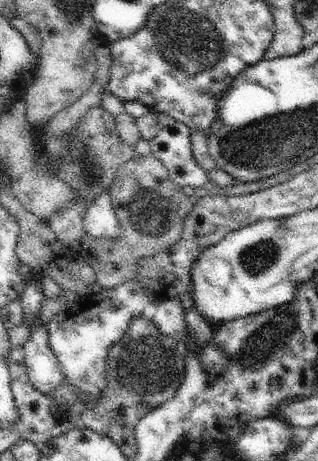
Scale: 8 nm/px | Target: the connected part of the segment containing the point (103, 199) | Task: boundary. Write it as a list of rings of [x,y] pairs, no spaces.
[[[110,190],[98,194],[84,217],[85,234],[96,239],[112,239],[120,236],[121,224],[116,216]]]

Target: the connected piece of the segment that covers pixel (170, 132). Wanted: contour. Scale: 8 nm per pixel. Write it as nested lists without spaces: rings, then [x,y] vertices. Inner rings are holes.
[[[156,112],[156,120],[160,125],[157,135],[149,141],[151,152],[164,164],[170,180],[179,187],[212,189],[208,180],[192,152],[191,128],[170,115]]]

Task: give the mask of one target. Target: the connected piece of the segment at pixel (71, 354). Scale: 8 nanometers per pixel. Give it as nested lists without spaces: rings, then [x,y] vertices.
[[[135,278],[118,288],[83,296],[47,323],[50,348],[55,352],[68,384],[76,388],[86,405],[96,402],[104,388],[108,388],[104,372],[110,348],[124,338],[132,318],[143,316],[144,308],[153,298],[154,292],[140,286]]]

